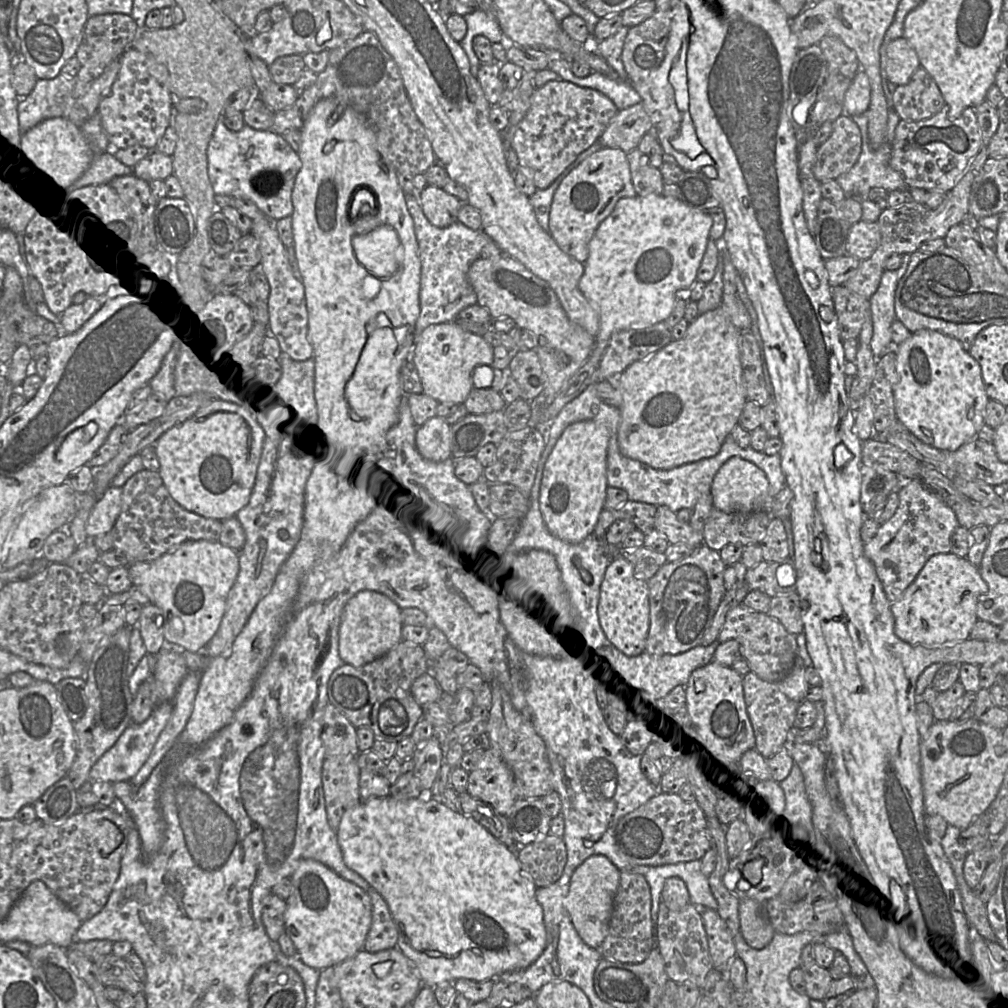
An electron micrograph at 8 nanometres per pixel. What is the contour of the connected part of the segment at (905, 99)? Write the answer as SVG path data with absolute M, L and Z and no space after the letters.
M923 67L916 70L907 84L897 86L893 92L894 110L906 121L928 119L945 104L938 85Z

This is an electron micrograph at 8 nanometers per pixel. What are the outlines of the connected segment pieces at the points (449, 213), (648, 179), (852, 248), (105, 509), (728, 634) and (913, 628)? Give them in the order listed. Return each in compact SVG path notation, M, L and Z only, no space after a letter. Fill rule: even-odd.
M427 185L419 194L422 210L429 222L445 228L457 221L461 202L457 197L445 192L441 187Z
M633 149L627 154L630 164L632 184L637 195L662 195L664 180L659 168L653 167L645 154L639 149Z
M860 220L850 227L845 255L850 255L863 261L874 253L880 242L881 233L878 221Z
M110 485L96 502L86 524L89 538L95 538L111 531L121 512L122 487Z
M743 603L729 611L717 641L724 643L731 639L738 641L741 656L748 662L750 671L768 682L782 680L791 671L798 656L795 635L767 613L752 610Z
M956 554L933 555L924 565L902 597L891 603L894 632L901 640L912 645L942 645L970 638L978 620L977 604L981 595L988 592L988 584L978 567L966 557Z

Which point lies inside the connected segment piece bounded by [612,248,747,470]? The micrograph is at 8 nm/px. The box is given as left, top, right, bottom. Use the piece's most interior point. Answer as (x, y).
(678, 405)

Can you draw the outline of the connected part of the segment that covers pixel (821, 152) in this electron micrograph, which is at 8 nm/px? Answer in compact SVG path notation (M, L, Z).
M847 115L833 121L830 137L818 147L815 177L820 181L838 178L848 172L857 162L862 148L859 126Z

